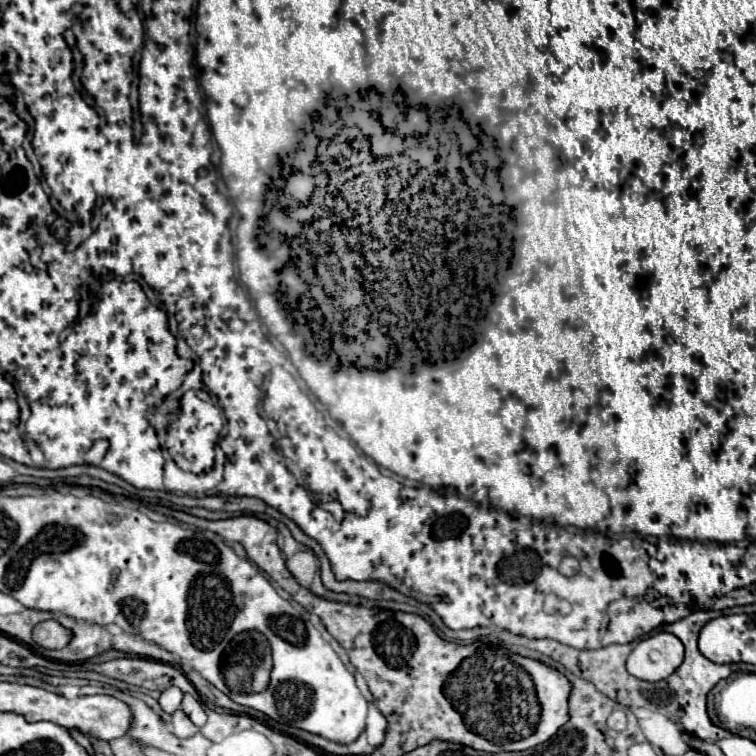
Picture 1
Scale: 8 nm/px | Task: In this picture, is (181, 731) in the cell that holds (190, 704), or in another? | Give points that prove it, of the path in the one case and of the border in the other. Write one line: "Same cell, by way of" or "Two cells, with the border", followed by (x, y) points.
Two cells, with the border (180, 708), (189, 716), (189, 719), (195, 725), (197, 725), (197, 727), (200, 728)

